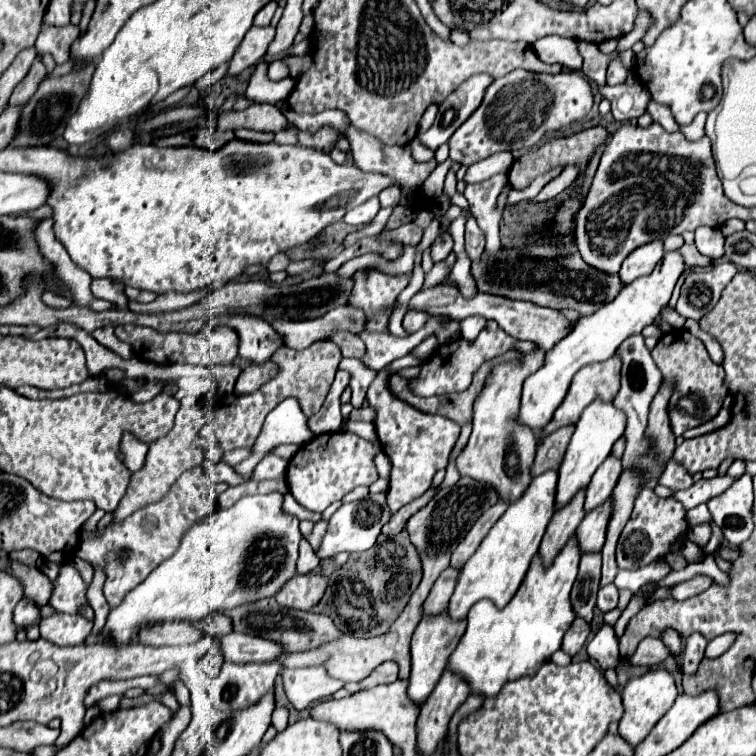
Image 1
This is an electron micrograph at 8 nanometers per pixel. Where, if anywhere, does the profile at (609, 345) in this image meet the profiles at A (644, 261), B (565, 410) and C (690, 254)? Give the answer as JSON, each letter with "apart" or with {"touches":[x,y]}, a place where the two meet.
{"A":{"touches":[648,273]},"B":{"touches":[569,386]},"C":{"touches":[683,258]}}

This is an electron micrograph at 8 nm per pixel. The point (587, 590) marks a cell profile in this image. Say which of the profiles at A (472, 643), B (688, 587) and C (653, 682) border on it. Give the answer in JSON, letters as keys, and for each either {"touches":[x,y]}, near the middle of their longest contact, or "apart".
{"A":{"touches":[572,587]},"B":"apart","C":"apart"}

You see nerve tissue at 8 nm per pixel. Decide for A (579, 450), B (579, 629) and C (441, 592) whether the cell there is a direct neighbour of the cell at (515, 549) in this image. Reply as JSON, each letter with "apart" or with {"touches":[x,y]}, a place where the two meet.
{"A":{"touches":[556,490]},"B":"apart","C":{"touches":[454,588]}}

